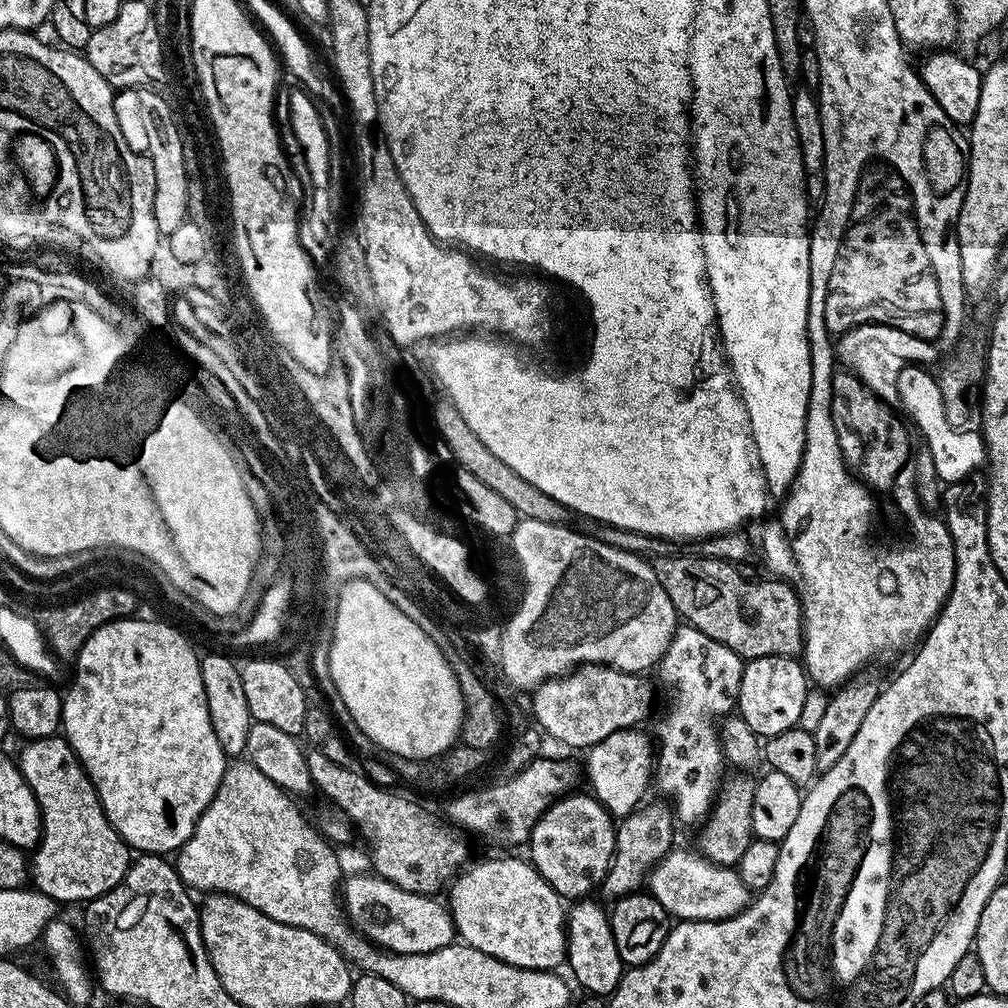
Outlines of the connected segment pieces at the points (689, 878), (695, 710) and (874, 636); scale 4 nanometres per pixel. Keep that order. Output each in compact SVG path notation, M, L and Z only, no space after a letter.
M673 850L652 865L646 881L647 891L668 911L669 917L682 920L725 920L750 903L748 887L735 867L714 864L697 851Z
M687 626L677 627L670 646L659 660L660 680L672 691L672 709L656 724L654 740L658 747L654 752L654 784L660 787L662 795L669 796L664 798L670 801L679 823L681 820L684 824L699 825L711 812L712 802L725 779L726 761L724 747L720 745L718 721L737 707L745 663L734 650L730 650L730 646L722 646L722 642L714 642L714 638L702 634L702 630Z
M805 431L800 469L778 511L767 521L760 544L764 547L764 564L772 571L769 573L785 582L795 582L800 613L804 616L804 671L813 685L821 684L827 690L853 679L859 673L856 671L871 660L888 660L903 648L911 649L944 609L954 582L956 563L947 523L936 528L936 544L932 544L932 536L924 532L924 544L920 544L920 548L896 548L896 552L888 552L886 534L868 532L868 512L872 512L872 500L868 500L864 488L852 484L848 472L840 468L836 443L826 432Z

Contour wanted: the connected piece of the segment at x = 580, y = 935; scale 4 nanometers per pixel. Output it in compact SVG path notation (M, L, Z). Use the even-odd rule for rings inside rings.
M581 898L571 905L566 912L566 935L568 950L567 967L572 967L578 983L584 987L585 993L593 996L609 997L620 985L625 974L626 965L618 954L618 946L614 946L612 921L606 908L595 904L595 899Z

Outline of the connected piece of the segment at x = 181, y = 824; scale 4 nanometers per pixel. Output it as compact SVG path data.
M136 619L111 620L100 628L94 629L85 643L80 645L79 655L74 660L76 677L72 680L72 689L63 693L62 735L74 750L74 754L80 760L80 765L90 778L100 799L100 804L104 808L106 818L112 823L114 830L129 849L140 854L172 854L190 838L190 834L196 828L198 818L206 810L206 806L210 806L224 777L226 757L222 746L218 746L218 738L214 734L214 726L210 722L210 710L206 702L206 690L200 669L201 657L196 656L191 642L174 625L163 624L160 620Z

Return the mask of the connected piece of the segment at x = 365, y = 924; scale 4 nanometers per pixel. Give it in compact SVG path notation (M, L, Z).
M375 874L352 876L342 884L342 907L349 924L371 944L398 954L426 954L453 943L452 915L439 899L423 896Z

